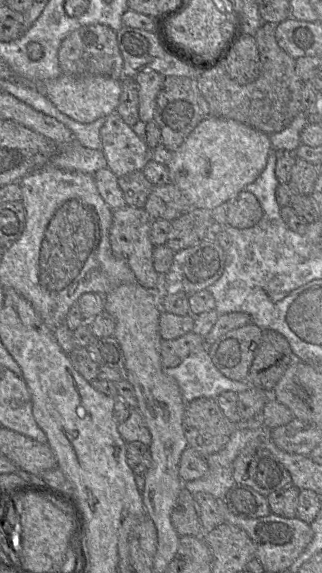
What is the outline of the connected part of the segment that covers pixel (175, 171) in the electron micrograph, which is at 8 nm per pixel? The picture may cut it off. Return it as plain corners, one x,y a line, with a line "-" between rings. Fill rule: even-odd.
209,116
195,127
165,165
170,183
183,193
191,208
213,210
259,177
271,151
268,134
235,120

